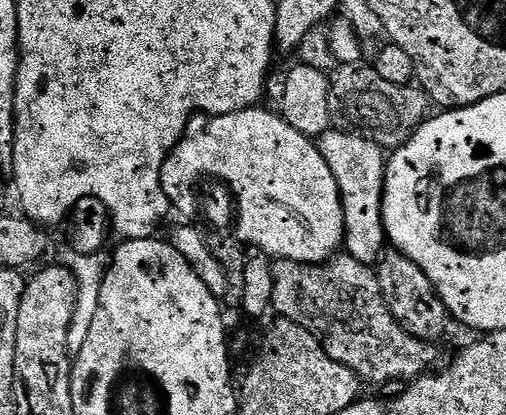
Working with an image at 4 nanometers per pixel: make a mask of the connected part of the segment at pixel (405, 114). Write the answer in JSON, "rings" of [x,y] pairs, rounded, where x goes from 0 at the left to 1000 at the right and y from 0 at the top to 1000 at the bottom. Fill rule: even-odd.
{"rings":[[[725,149],[664,154],[658,166],[648,183],[648,253],[658,311],[700,318],[761,361],[781,361],[818,325],[822,306],[848,277],[848,236],[828,207],[763,198],[763,188]]]}

